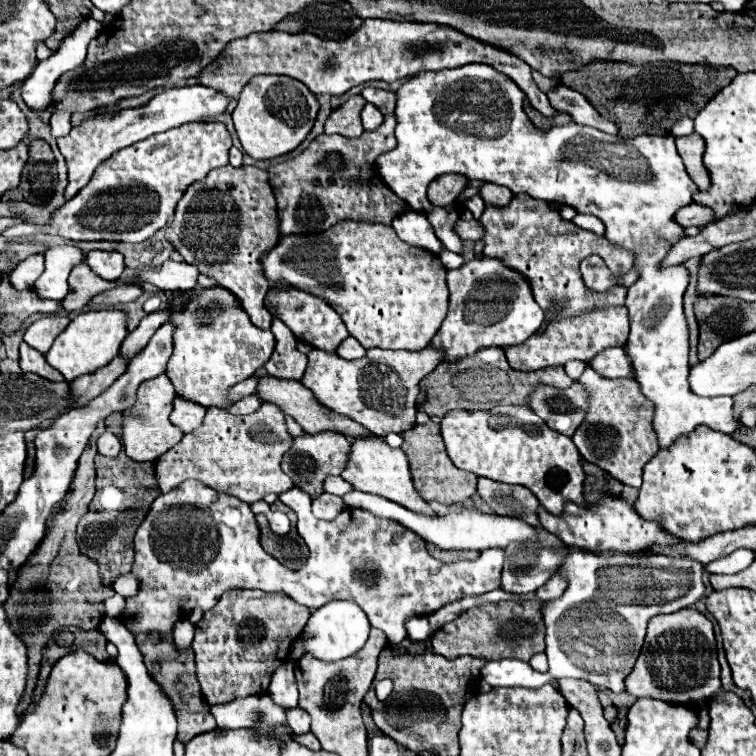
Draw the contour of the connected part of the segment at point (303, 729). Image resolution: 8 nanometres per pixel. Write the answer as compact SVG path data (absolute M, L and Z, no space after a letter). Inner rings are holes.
M290 708L288 714L288 726L294 734L306 734L310 730L310 716L302 708Z

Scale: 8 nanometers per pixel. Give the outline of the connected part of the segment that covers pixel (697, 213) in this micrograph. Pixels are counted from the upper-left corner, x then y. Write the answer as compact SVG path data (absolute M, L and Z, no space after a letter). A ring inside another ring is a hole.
M694 202L680 208L676 214L674 214L674 220L682 226L682 228L688 228L688 226L708 226L712 224L712 210L708 210L706 206L696 206Z

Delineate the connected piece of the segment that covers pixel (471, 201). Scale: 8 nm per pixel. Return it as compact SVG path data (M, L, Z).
M472 196L472 198L466 198L464 200L464 206L472 212L474 218L478 218L482 212L484 212L484 200L480 196Z

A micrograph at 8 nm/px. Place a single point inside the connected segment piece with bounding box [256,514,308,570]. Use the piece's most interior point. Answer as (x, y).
(290, 550)

